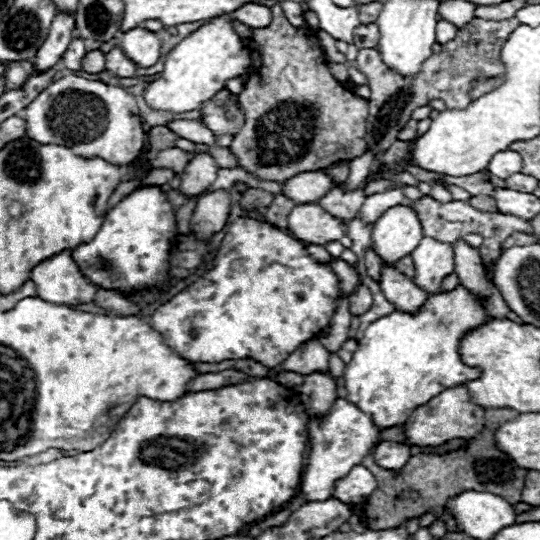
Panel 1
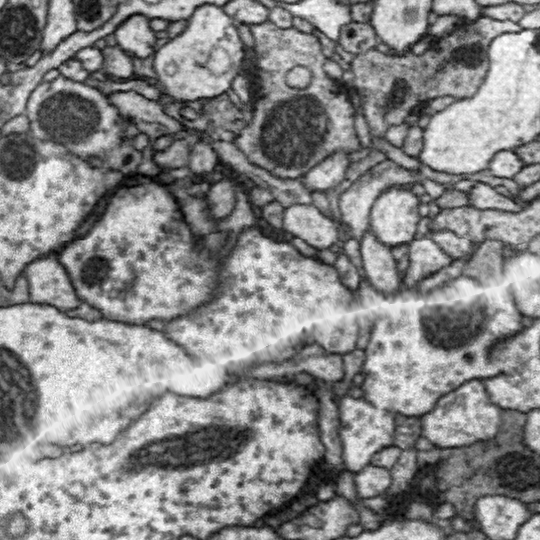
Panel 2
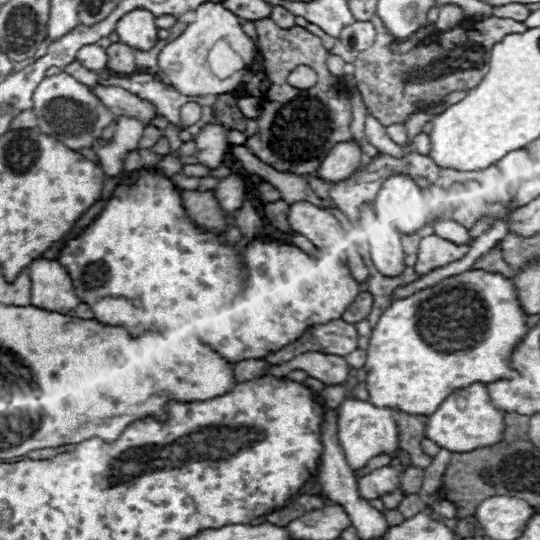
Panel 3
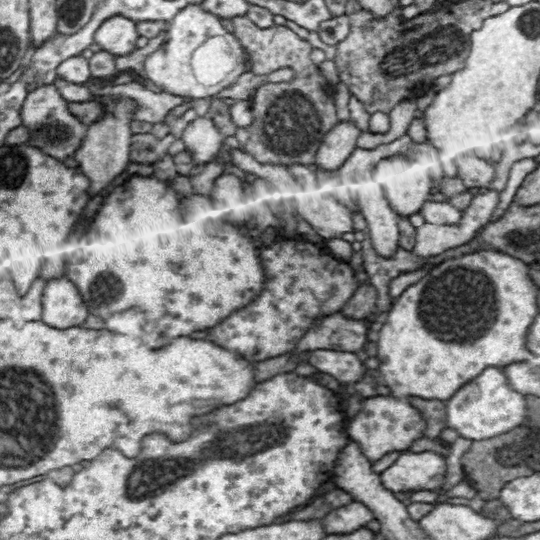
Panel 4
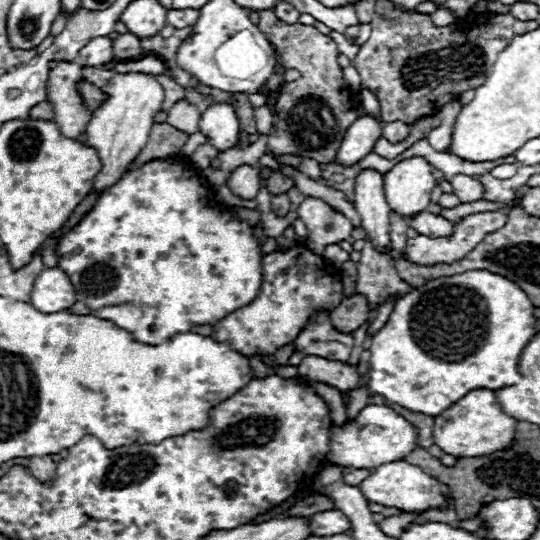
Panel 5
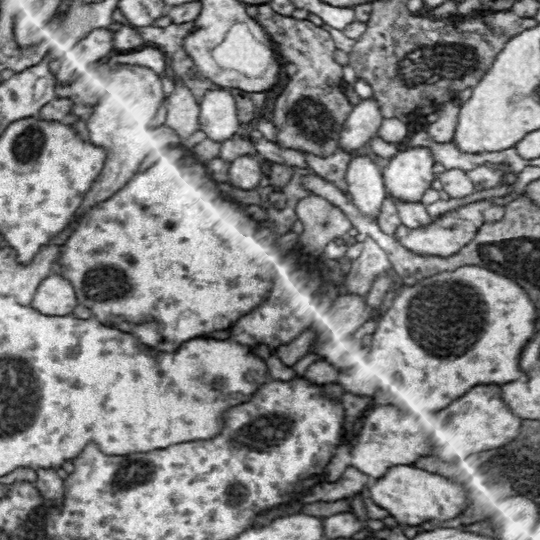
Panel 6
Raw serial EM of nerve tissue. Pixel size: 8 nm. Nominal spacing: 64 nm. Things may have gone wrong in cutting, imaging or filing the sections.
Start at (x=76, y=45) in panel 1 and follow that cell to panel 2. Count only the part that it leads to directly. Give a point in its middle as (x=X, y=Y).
(x=74, y=70)

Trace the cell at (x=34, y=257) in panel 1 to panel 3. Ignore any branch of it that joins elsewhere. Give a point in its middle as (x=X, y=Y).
(x=28, y=189)

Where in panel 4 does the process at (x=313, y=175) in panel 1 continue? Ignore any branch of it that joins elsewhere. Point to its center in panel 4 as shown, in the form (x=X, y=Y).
(x=340, y=143)

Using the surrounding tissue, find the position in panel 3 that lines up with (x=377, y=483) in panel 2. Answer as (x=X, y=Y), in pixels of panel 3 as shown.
(x=374, y=483)

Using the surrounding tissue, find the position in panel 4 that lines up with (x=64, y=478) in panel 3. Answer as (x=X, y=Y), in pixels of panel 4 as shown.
(x=84, y=495)

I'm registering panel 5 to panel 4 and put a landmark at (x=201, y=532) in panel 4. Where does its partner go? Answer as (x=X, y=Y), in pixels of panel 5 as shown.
(x=174, y=527)

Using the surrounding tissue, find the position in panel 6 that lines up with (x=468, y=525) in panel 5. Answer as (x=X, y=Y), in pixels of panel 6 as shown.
(x=472, y=529)

